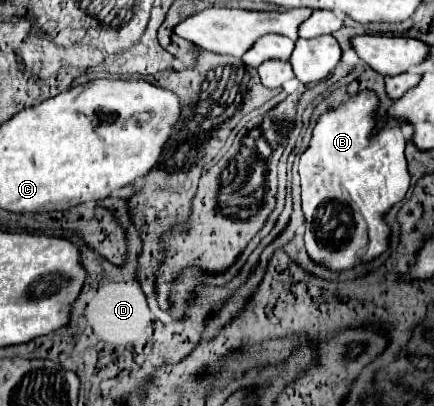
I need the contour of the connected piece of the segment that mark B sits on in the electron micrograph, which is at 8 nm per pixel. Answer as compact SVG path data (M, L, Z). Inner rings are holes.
M372 91L348 97L348 101L318 119L310 147L300 157L306 251L316 265L332 271L368 263L388 249L390 227L384 217L410 189L404 157L406 139L400 127L388 125L370 137L376 125L376 107L378 99Z

